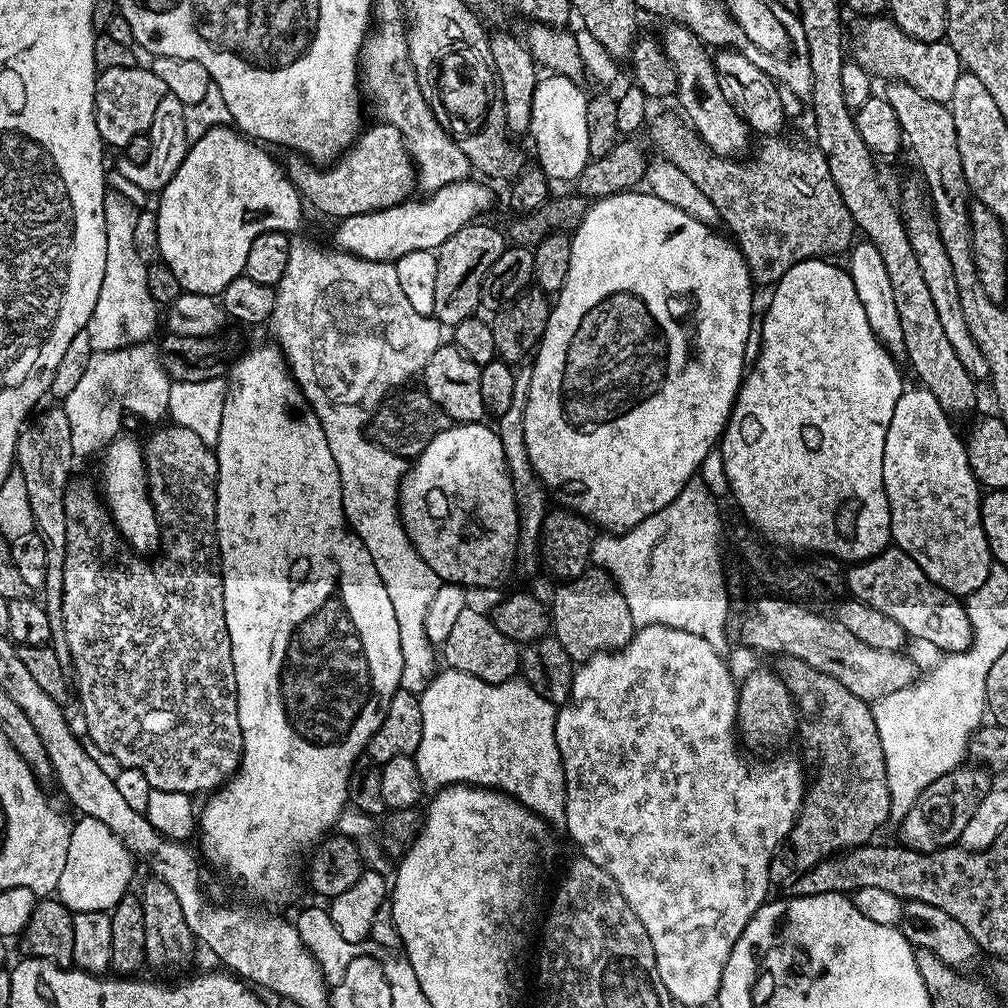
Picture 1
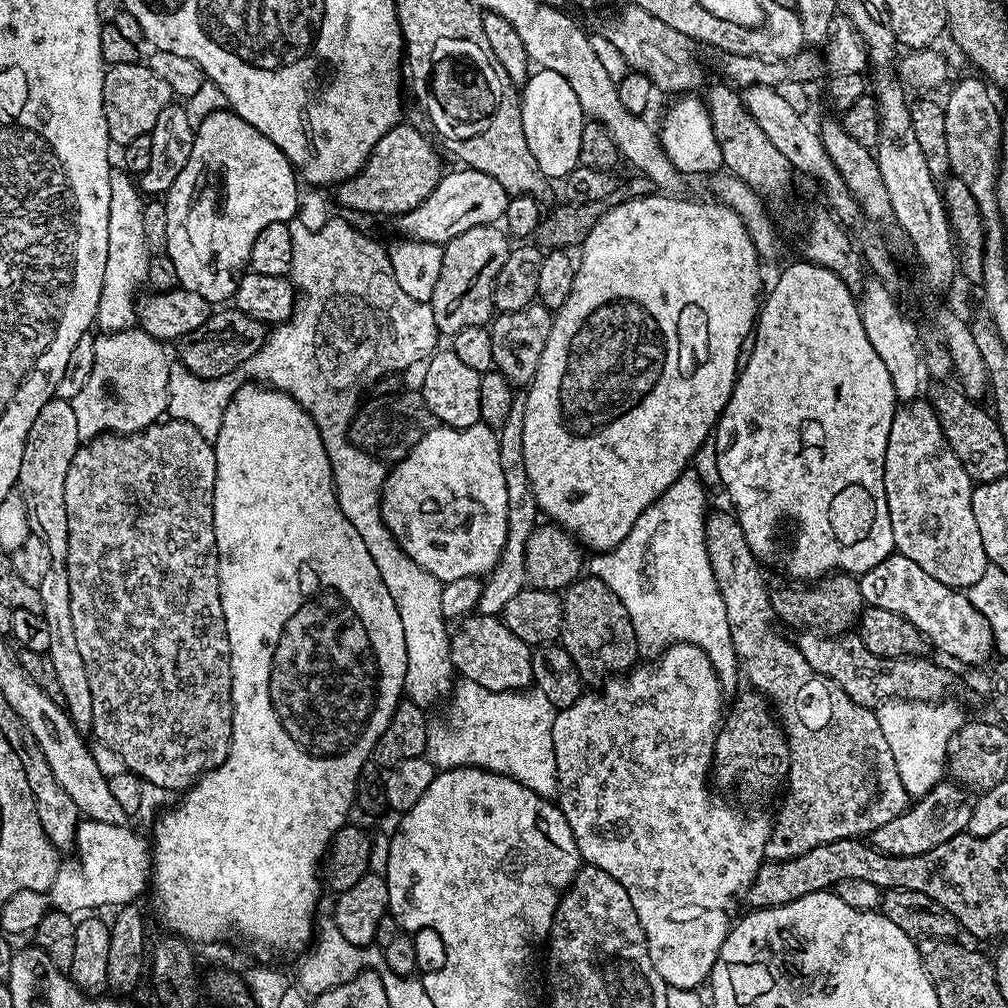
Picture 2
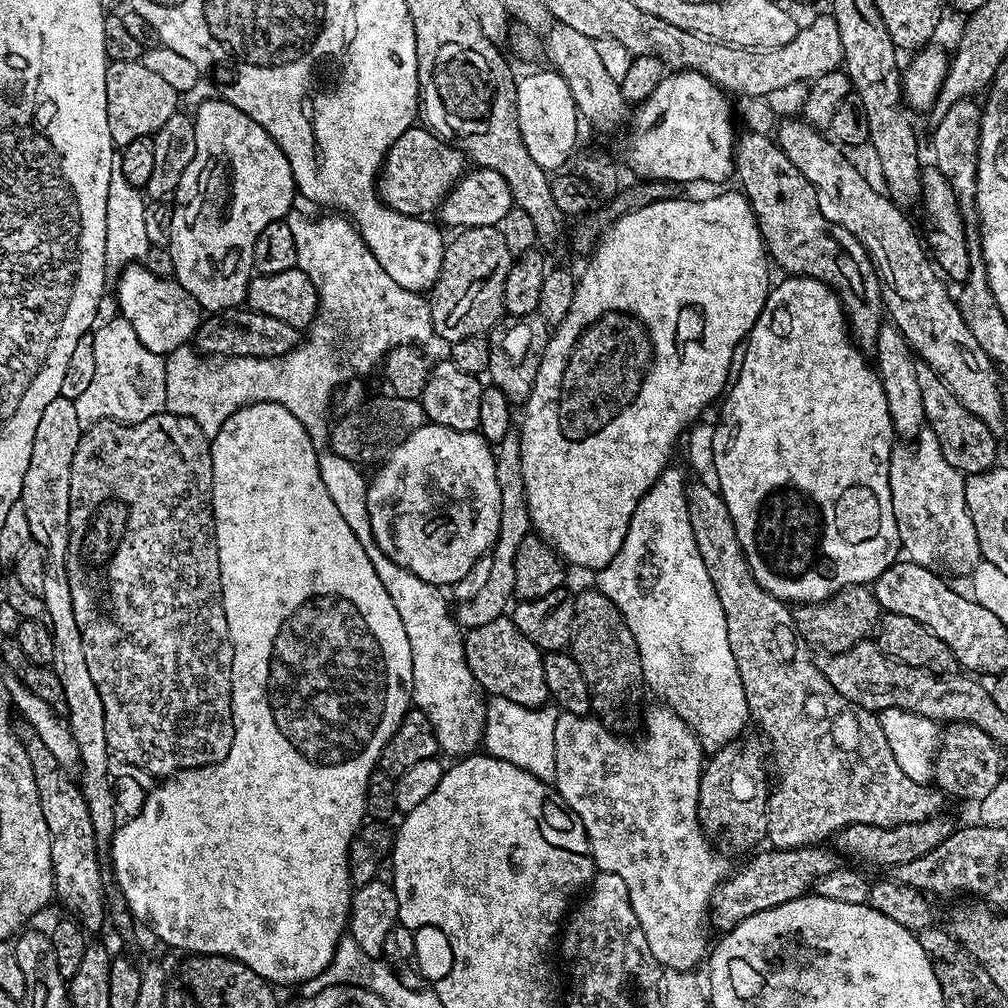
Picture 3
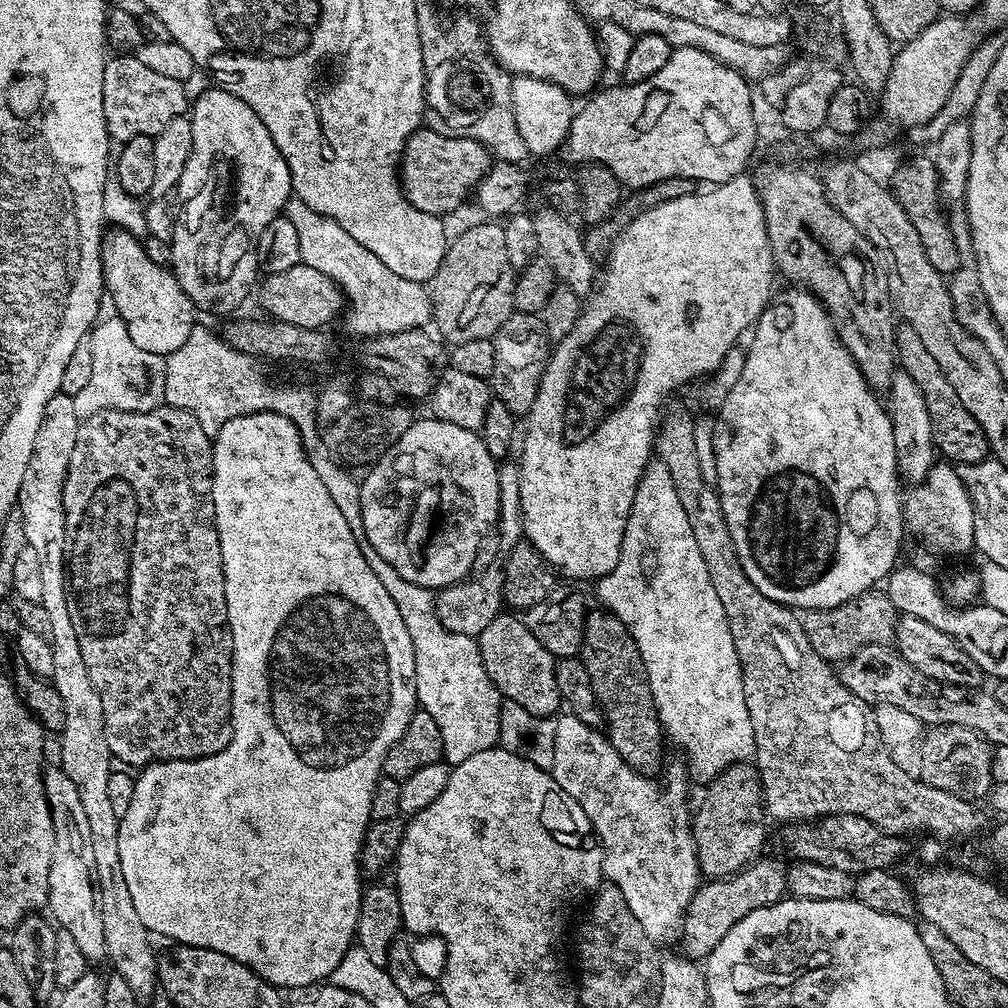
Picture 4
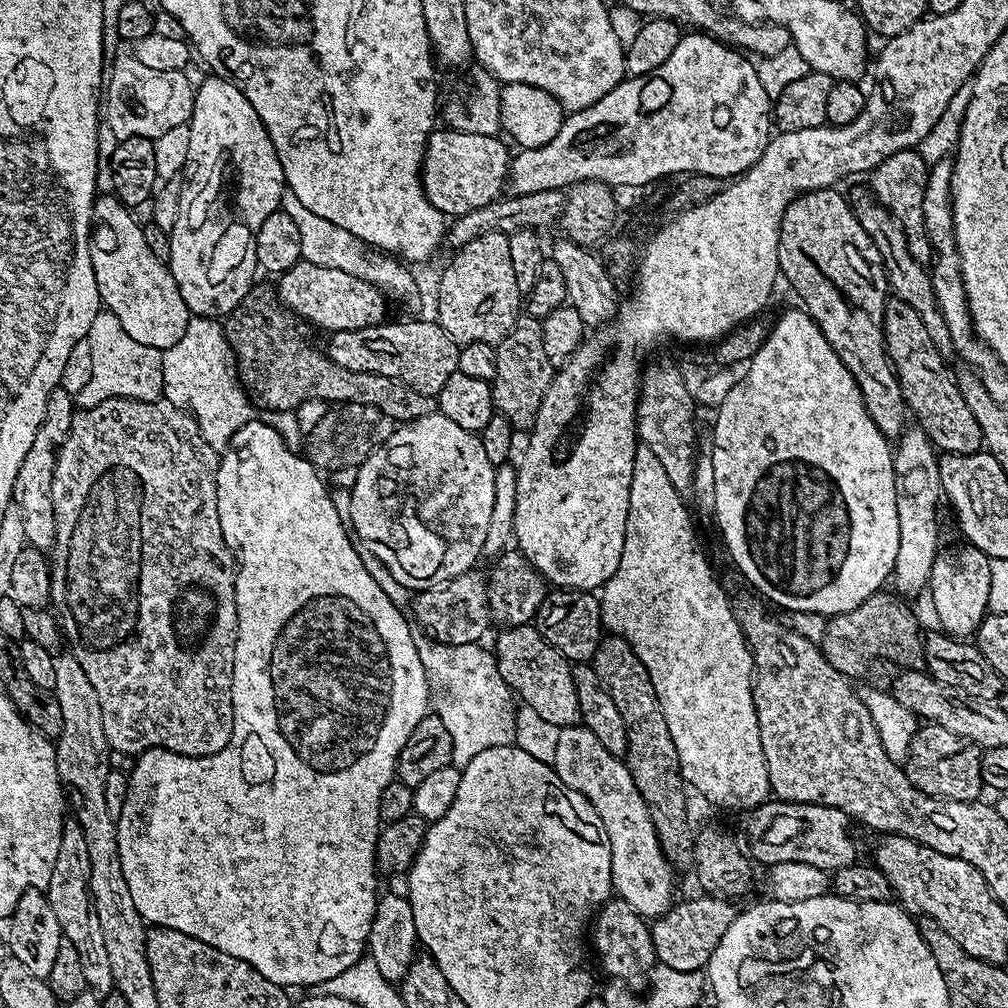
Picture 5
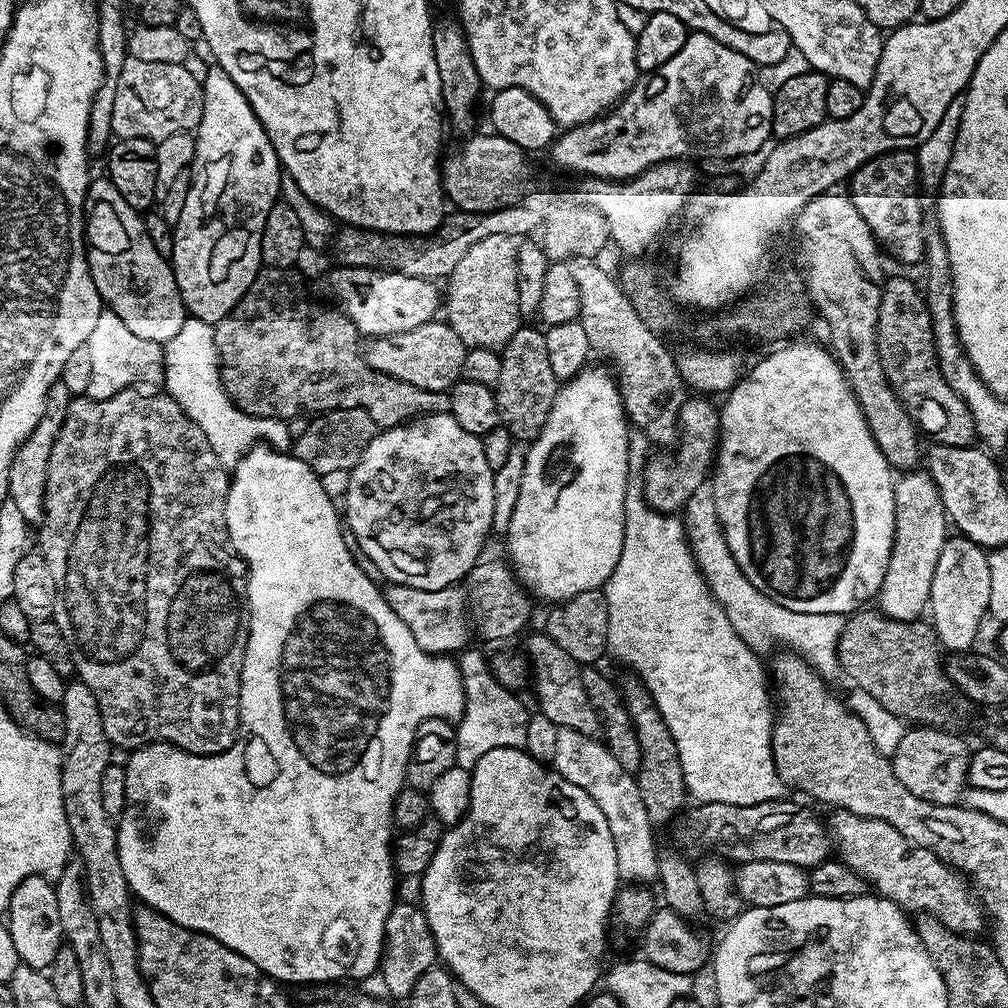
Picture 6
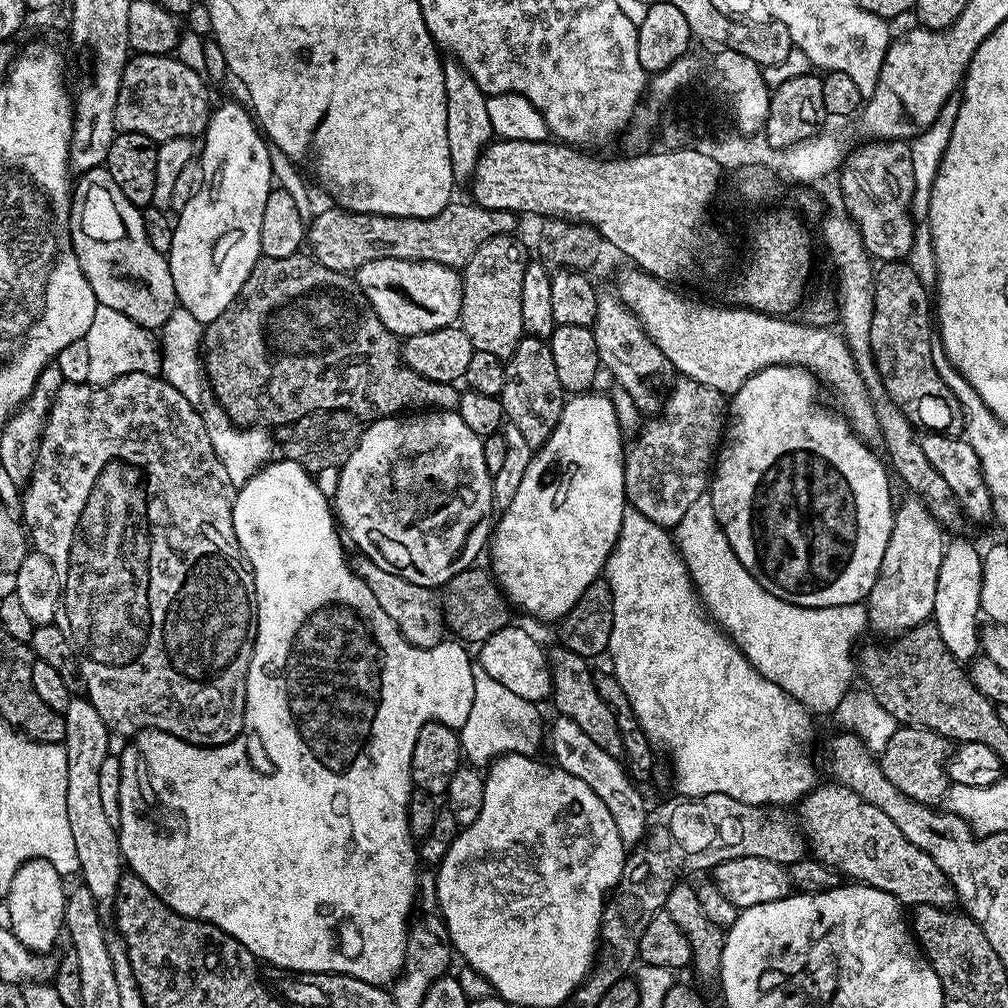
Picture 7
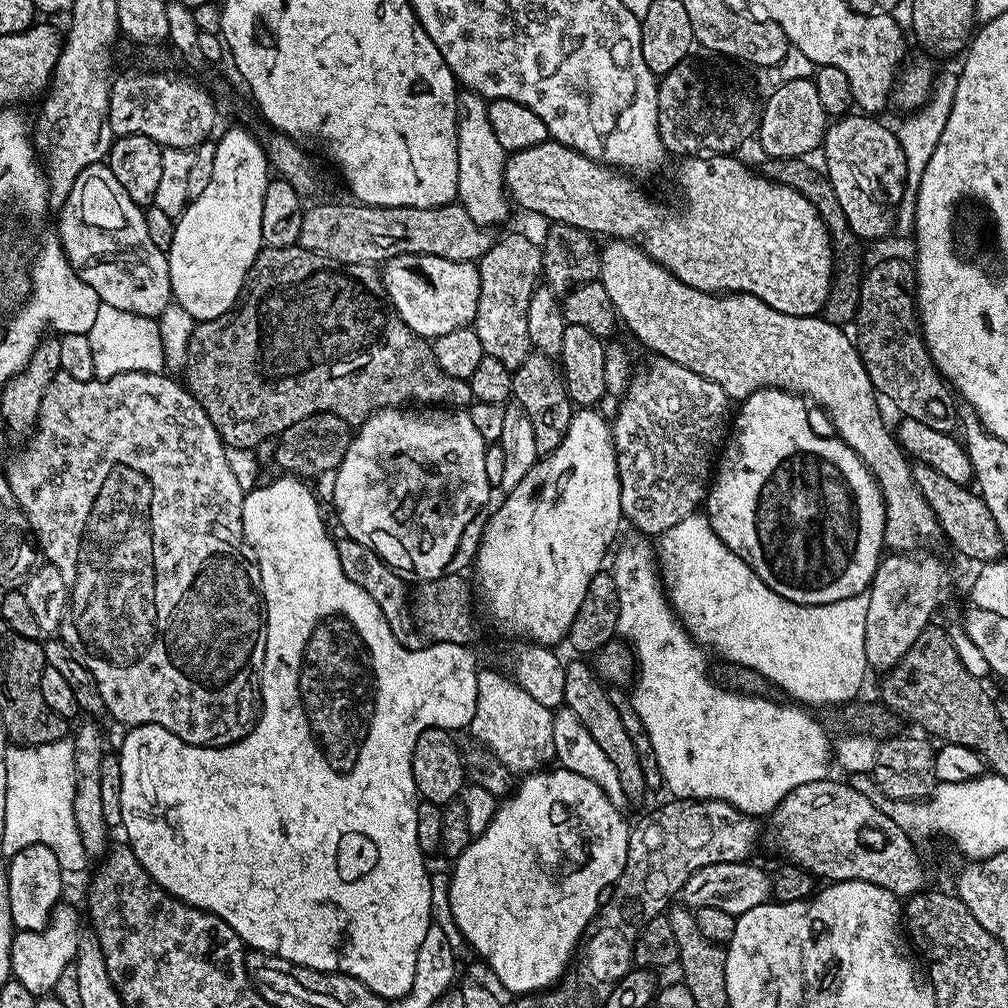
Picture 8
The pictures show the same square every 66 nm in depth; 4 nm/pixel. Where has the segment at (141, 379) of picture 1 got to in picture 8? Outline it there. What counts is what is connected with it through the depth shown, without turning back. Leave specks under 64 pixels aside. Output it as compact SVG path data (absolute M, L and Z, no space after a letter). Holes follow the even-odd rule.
M101 304L94 326L86 333L90 350L94 350L95 379L108 380L118 374L127 372L165 371L162 340L159 337L159 326L151 316L130 314L130 310L118 310L118 306Z

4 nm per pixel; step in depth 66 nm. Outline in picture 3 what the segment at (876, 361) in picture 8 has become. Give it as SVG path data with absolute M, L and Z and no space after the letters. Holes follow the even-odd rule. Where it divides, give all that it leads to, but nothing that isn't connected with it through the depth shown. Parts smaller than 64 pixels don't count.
M917 363L916 377L918 390L922 390L924 419L927 427L938 438L946 462L950 462L950 466L954 466L962 474L984 472L985 469L993 467L997 463L997 433L990 431L986 422L982 422L982 418L970 414L970 410L966 410L966 406L962 406L962 402L954 398L950 386L929 364Z

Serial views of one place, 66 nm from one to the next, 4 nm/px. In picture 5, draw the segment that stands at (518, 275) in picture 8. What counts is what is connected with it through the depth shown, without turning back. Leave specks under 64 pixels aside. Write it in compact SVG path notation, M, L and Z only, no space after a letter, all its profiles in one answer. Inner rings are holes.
M487 232L455 249L451 255L452 261L440 276L435 319L461 346L470 342L499 344L522 314L522 294L518 282L514 282L508 236Z

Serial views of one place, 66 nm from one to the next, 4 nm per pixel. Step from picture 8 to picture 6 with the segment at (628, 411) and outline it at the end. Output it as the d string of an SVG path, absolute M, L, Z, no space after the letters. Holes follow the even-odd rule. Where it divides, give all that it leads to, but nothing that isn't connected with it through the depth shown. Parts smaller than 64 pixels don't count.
M700 394L693 397L693 400L692 397L685 399L680 411L678 447L671 454L660 454L664 456L657 460L656 457L649 459L644 468L644 501L656 512L679 513L690 494L694 494L694 490L698 490L698 486L709 479L714 468L714 457L720 439L720 413L717 405L708 401L711 399Z

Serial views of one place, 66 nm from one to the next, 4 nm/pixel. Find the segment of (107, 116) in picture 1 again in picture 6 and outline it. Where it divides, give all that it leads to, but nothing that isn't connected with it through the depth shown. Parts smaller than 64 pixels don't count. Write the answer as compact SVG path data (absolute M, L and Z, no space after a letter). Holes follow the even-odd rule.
M128 56L114 90L112 135L121 140L146 138L158 142L170 134L192 132L200 125L203 109L203 87L184 64L142 62L142 58Z

